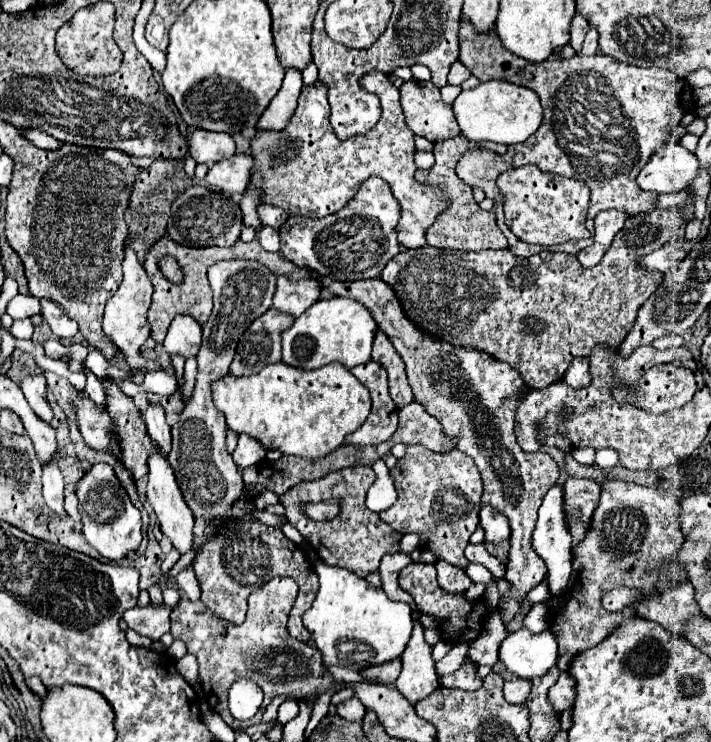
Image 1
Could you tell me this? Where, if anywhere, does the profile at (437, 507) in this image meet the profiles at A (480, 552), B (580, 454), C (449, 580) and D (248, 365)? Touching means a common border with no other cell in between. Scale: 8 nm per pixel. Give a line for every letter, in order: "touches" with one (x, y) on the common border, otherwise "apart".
A: touches (465, 554)
B: apart
C: touches (452, 564)
D: apart

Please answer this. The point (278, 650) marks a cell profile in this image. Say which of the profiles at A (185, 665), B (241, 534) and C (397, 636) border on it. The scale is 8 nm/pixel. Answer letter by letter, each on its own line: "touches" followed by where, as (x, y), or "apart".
A: touches (197, 664)
B: touches (246, 607)
C: touches (320, 653)

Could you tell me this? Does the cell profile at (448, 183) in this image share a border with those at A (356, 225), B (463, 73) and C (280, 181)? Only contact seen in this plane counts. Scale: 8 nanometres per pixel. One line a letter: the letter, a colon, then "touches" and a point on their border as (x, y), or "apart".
A: apart
B: apart
C: touches (440, 211)

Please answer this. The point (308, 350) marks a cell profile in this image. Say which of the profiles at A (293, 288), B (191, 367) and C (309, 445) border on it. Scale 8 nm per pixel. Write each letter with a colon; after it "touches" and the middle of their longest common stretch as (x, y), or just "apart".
A: touches (308, 307)
B: apart
C: touches (315, 368)

